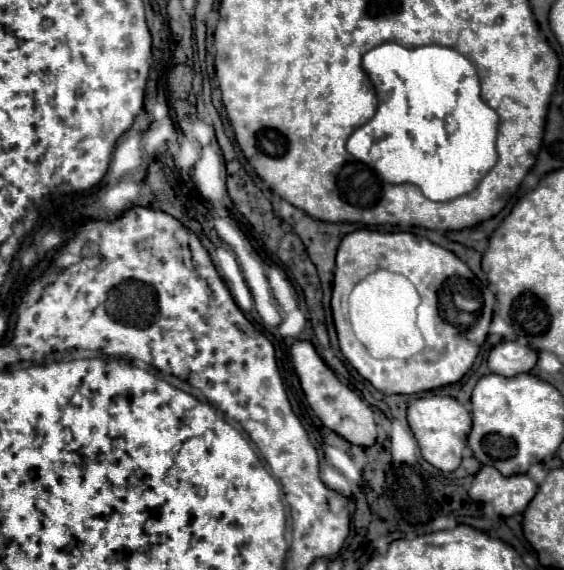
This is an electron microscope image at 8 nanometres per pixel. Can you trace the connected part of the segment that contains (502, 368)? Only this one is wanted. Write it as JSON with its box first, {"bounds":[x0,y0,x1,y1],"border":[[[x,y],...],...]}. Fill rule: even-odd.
{"bounds":[488,341,538,377],"border":[[[504,341],[496,345],[488,355],[490,371],[502,377],[530,373],[536,361],[538,361],[538,351],[532,347],[522,347],[516,341]]]}

